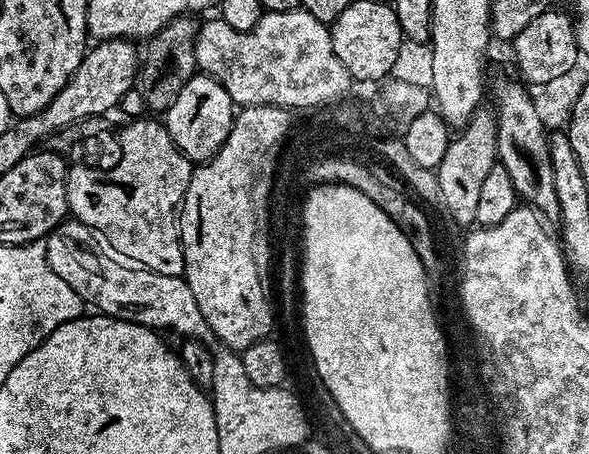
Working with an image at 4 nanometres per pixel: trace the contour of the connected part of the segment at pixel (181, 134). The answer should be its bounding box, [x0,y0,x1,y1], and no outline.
[166,72,237,164]

